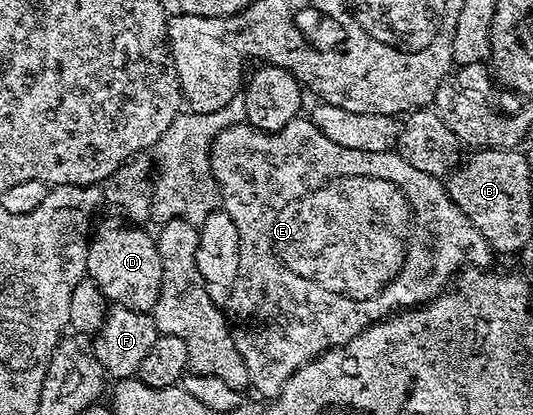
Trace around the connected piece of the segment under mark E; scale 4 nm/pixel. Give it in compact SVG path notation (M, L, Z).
M308 118L288 122L284 130L269 134L257 132L251 124L245 122L233 124L215 138L214 145L210 148L210 172L214 176L215 184L220 186L221 207L228 214L228 218L236 222L236 234L240 234L240 274L236 274L236 282L232 286L228 301L234 345L236 350L240 350L240 358L244 358L244 366L248 366L250 388L262 396L276 398L281 394L286 380L292 378L296 370L324 355L330 348L352 342L352 338L356 338L365 328L370 328L379 320L408 308L417 308L441 296L462 269L473 266L486 270L491 267L492 249L489 242L452 202L452 198L446 193L445 183L439 177L416 170L394 150L365 152L336 146L336 142L324 138L324 134L320 134L320 130Z

